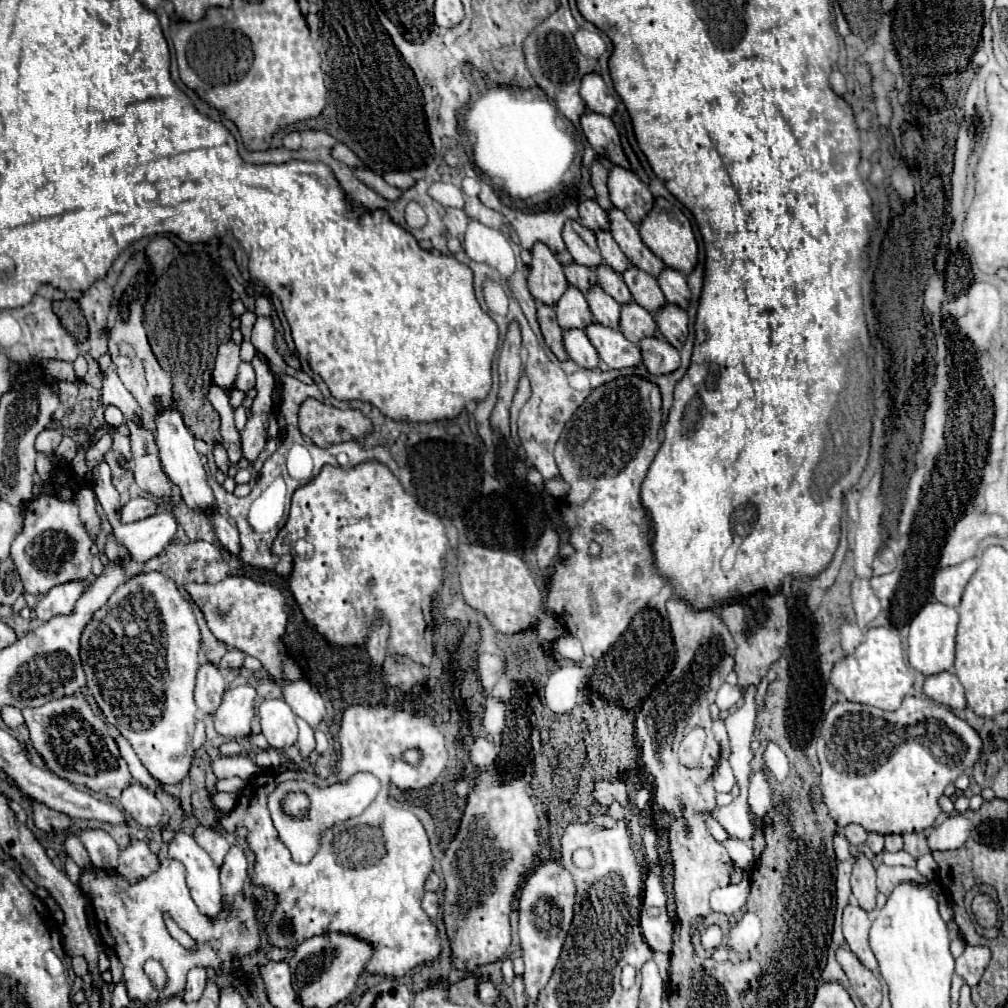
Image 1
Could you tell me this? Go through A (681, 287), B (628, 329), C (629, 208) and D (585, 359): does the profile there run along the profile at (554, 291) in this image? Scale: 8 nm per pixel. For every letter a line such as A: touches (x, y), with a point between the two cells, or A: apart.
A: apart
B: apart
C: apart
D: apart

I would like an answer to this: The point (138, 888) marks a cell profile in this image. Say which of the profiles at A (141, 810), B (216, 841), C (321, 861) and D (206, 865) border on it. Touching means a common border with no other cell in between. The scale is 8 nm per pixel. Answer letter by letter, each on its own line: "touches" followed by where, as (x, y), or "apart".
A: apart
B: touches (224, 858)
C: touches (245, 837)
D: touches (191, 895)

